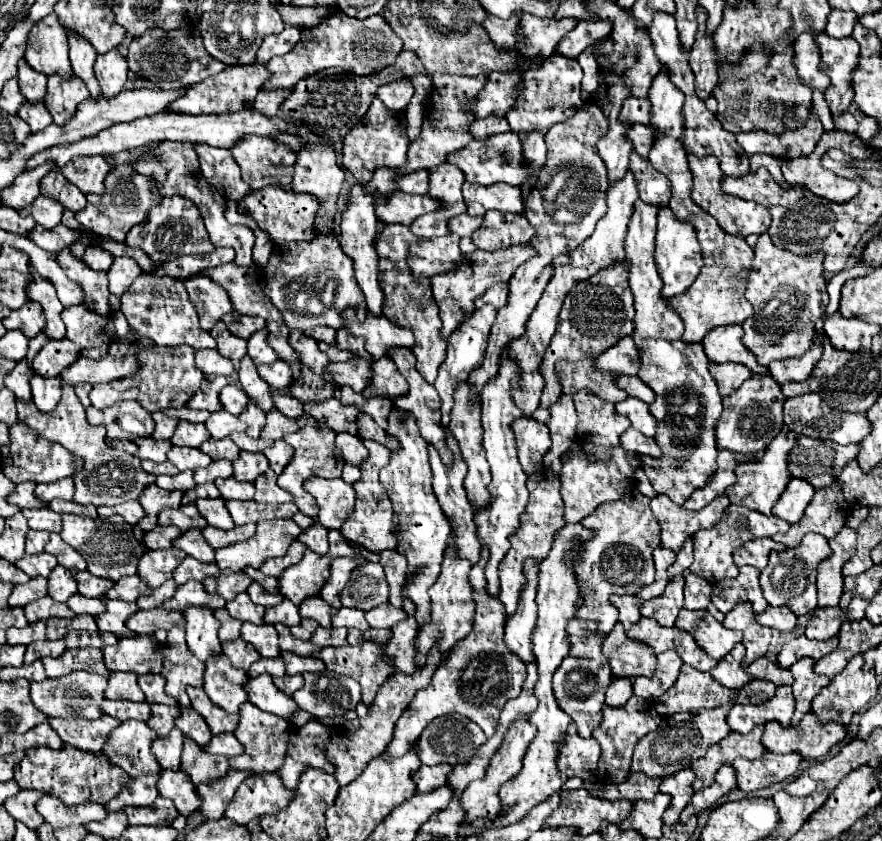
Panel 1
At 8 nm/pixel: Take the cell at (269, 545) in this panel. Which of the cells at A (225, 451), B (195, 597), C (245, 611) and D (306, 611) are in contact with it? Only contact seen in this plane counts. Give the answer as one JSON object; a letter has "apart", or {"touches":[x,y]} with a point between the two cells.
{"A":"apart","B":"apart","C":"apart","D":"apart"}

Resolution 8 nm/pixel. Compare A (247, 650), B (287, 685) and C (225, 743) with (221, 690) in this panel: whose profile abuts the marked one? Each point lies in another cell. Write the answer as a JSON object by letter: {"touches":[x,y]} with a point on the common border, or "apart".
{"A":{"touches":[231,663]},"B":"apart","C":"apart"}

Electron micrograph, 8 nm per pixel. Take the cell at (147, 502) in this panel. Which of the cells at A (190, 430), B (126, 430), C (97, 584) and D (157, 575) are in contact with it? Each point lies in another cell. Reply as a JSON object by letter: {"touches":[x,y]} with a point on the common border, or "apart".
{"A":"apart","B":"apart","C":"apart","D":"apart"}

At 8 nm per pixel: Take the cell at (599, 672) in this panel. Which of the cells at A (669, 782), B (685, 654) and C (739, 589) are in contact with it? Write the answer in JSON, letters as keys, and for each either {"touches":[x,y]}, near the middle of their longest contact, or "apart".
{"A":"apart","B":"apart","C":"apart"}

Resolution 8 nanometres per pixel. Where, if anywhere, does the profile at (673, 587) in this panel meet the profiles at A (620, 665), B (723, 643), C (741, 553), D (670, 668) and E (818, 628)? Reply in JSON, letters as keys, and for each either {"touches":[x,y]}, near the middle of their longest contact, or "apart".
{"A":"apart","B":{"touches":[677,615]},"C":"apart","D":"apart","E":"apart"}

